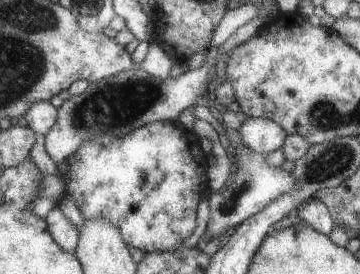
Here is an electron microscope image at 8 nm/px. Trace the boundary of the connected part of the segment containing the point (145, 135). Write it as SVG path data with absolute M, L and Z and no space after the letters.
M155 121L147 123L136 128L127 136L113 138L111 135L99 135L94 139L85 142L80 153L77 153L76 157L69 160L62 168L64 181L66 182L65 198L71 196L76 200L76 204L82 210L82 214L86 221L92 221L93 219L110 219L113 224L116 224L121 229L121 232L124 234L124 239L128 242L130 247L139 248L139 250L142 250L145 253L156 253L157 251L164 253L167 251L173 251L178 246L181 246L181 243L188 241L188 238L192 237L193 233L196 232L203 194L205 194L205 192L211 187L210 170L213 165L209 164L210 154L205 154L205 146L201 145L201 139L202 138L198 137L195 131L192 129L186 129L183 125L174 121Z

